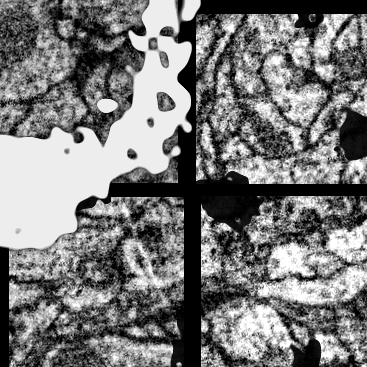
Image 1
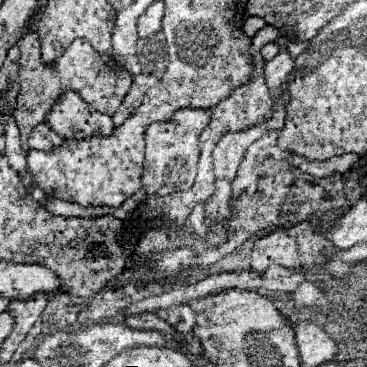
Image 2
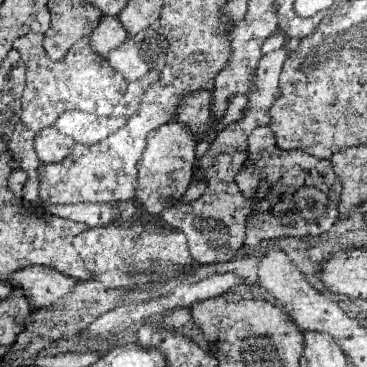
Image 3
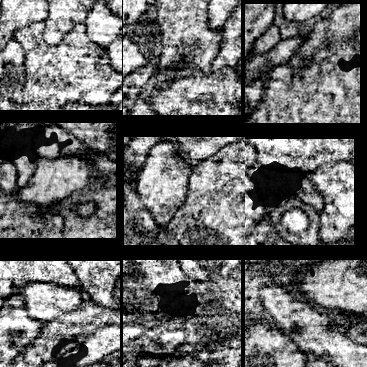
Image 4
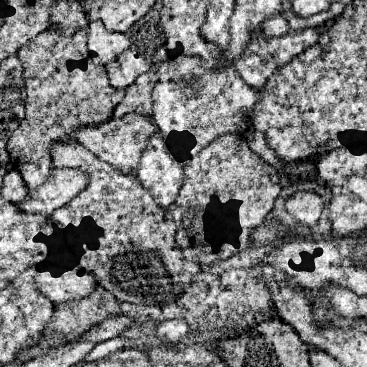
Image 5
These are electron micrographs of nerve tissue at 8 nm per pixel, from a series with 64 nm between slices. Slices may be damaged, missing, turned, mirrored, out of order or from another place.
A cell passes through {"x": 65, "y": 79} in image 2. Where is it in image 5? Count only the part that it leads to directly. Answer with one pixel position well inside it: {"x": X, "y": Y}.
{"x": 65, "y": 92}

